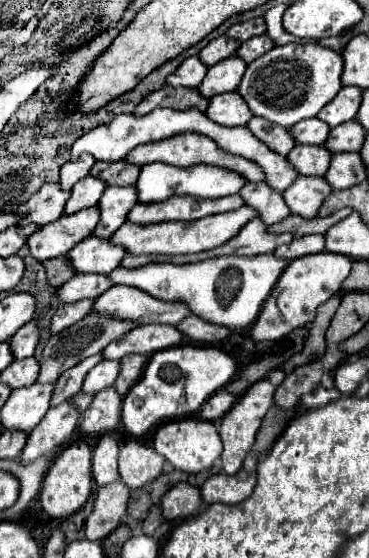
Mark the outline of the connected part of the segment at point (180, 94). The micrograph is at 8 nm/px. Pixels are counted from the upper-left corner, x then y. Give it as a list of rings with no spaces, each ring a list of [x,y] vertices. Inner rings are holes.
[[[165,84],[161,90],[157,92],[151,92],[139,106],[137,106],[137,112],[139,116],[143,114],[149,114],[151,110],[155,108],[173,108],[173,110],[187,110],[187,108],[199,108],[199,110],[207,110],[209,106],[209,100],[201,96],[201,92],[197,88],[185,88],[185,86],[179,86],[179,88],[173,88],[169,84]]]

